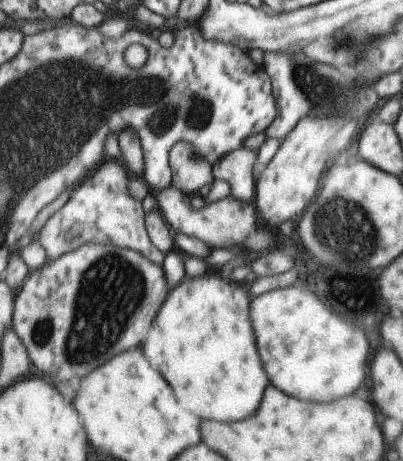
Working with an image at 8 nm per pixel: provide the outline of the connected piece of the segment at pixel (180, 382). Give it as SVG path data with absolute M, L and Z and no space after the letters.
M210 270L210 273L207 271L202 277L192 278L188 276L179 287L171 289L170 297L168 297L168 305L165 302L163 308L160 309L160 317L156 317L154 327L152 327L152 333L148 335L148 341L144 343L144 353L148 353L148 357L152 357L152 361L156 361L156 367L164 373L164 379L170 385L176 402L189 408L197 417L216 419L216 421L228 421L228 423L242 421L242 419L252 417L256 413L256 409L260 407L260 403L262 403L262 399L265 397L268 389L266 385L270 381L268 381L268 375L266 375L266 371L262 367L262 357L260 357L260 351L258 351L258 345L256 345L256 331L254 331L254 325L252 325L252 319L250 319L252 301L253 297L249 287L245 283L238 283L231 280L226 281L217 272Z

